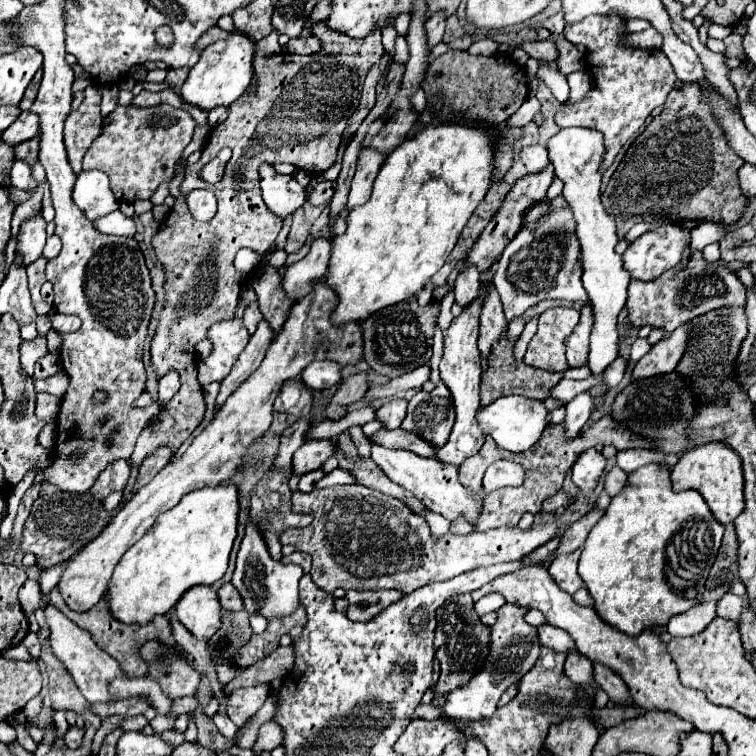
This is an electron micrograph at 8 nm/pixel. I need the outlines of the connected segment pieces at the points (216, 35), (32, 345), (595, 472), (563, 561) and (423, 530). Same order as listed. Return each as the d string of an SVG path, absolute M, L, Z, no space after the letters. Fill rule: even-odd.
M214 26L214 28L208 28L206 32L204 32L204 36L200 36L200 40L198 40L198 44L196 44L196 48L200 50L204 50L208 44L212 44L212 42L216 42L216 40L220 40L220 38L226 38L228 36L228 32L224 32L224 30L220 30L218 26Z
M36 336L34 340L24 340L20 344L20 362L24 366L24 372L28 376L32 376L32 368L34 364L48 354L48 344L46 344L46 338L44 336Z
M588 448L578 456L578 460L572 466L572 482L580 490L584 490L586 496L590 496L600 474L604 472L604 466L606 466L606 458L596 448Z
M580 550L572 552L572 554L566 554L566 556L556 556L550 566L548 566L548 572L550 576L556 580L556 584L568 592L568 594L574 594L580 586L584 586L576 566L578 566L578 558L580 558Z
M348 484L348 486L332 486L322 490L312 490L310 494L296 492L292 494L292 510L296 514L312 514L314 520L306 528L288 528L282 532L280 540L296 546L296 550L306 552L312 556L312 580L318 588L324 592L334 592L336 588L354 588L354 590L378 590L378 588L398 588L404 594L410 594L412 590L426 586L430 582L450 580L462 572L490 566L498 562L516 562L524 556L528 556L538 546L546 544L558 530L558 524L552 520L544 520L530 530L520 528L496 528L488 532L470 532L466 536L446 534L440 542L432 538L430 528L426 522L422 522L420 516L410 512L402 502L398 502L392 496L386 496L382 492L370 490L360 484Z

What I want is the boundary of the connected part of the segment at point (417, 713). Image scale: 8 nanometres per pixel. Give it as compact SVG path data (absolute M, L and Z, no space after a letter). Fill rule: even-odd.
M430 702L430 704L420 704L420 706L414 710L414 718L432 720L432 718L438 718L438 716L440 716L440 708L434 706L432 702Z

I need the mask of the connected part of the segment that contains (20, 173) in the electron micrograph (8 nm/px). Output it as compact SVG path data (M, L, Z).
M21 160L14 161L14 176L10 176L11 186L17 187L23 191L31 192L37 186L33 178L30 166Z

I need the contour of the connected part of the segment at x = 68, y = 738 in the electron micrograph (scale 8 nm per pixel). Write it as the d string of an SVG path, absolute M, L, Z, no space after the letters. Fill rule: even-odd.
M72 726L68 732L66 732L66 736L64 736L64 742L66 742L66 746L68 748L78 748L80 744L82 744L82 736L84 736L84 730L82 728L78 728L78 726Z

